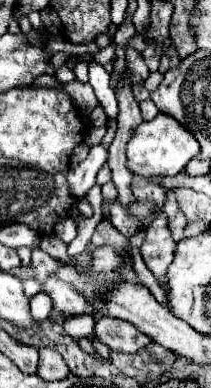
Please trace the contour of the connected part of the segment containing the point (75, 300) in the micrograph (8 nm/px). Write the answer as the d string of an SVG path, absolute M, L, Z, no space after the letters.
M50 276L44 282L42 292L52 298L52 312L50 314L58 316L56 318L58 324L68 318L96 314L92 302L86 298L86 294L82 294L82 290L76 290L76 286L68 286L68 282L60 282L56 276Z

